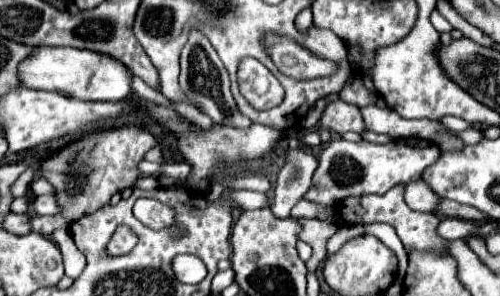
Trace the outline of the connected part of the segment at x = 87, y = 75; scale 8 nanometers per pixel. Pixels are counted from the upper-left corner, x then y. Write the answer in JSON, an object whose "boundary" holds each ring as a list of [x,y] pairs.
{"boundary":[[[37,48],[19,66],[21,84],[35,90],[55,90],[77,100],[125,100],[133,88],[133,72],[113,56],[79,48]]]}

